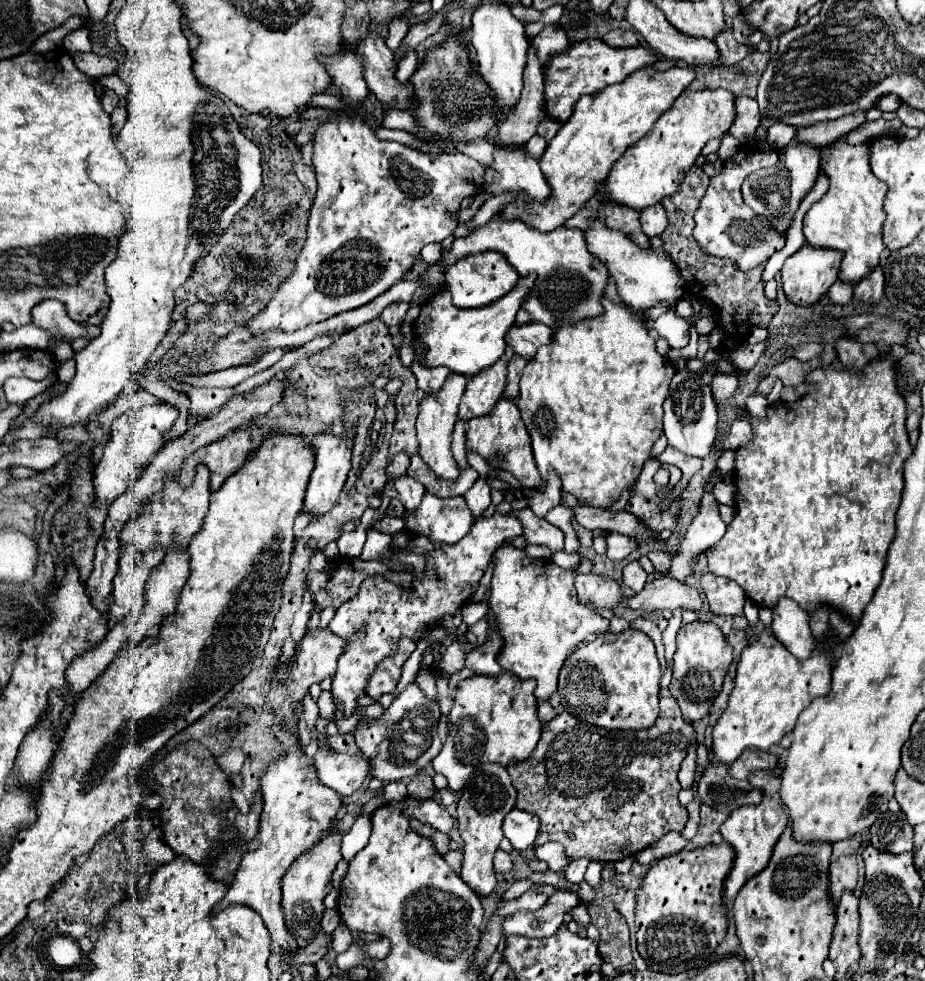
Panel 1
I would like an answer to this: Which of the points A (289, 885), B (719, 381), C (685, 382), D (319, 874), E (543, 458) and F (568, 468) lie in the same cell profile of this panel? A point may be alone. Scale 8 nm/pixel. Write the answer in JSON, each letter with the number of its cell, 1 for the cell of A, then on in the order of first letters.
{"A":1,"B":2,"C":3,"D":1,"E":4,"F":4}

